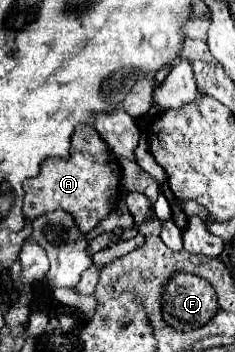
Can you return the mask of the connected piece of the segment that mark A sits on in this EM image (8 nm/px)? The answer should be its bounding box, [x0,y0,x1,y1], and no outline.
[23,126,121,234]

